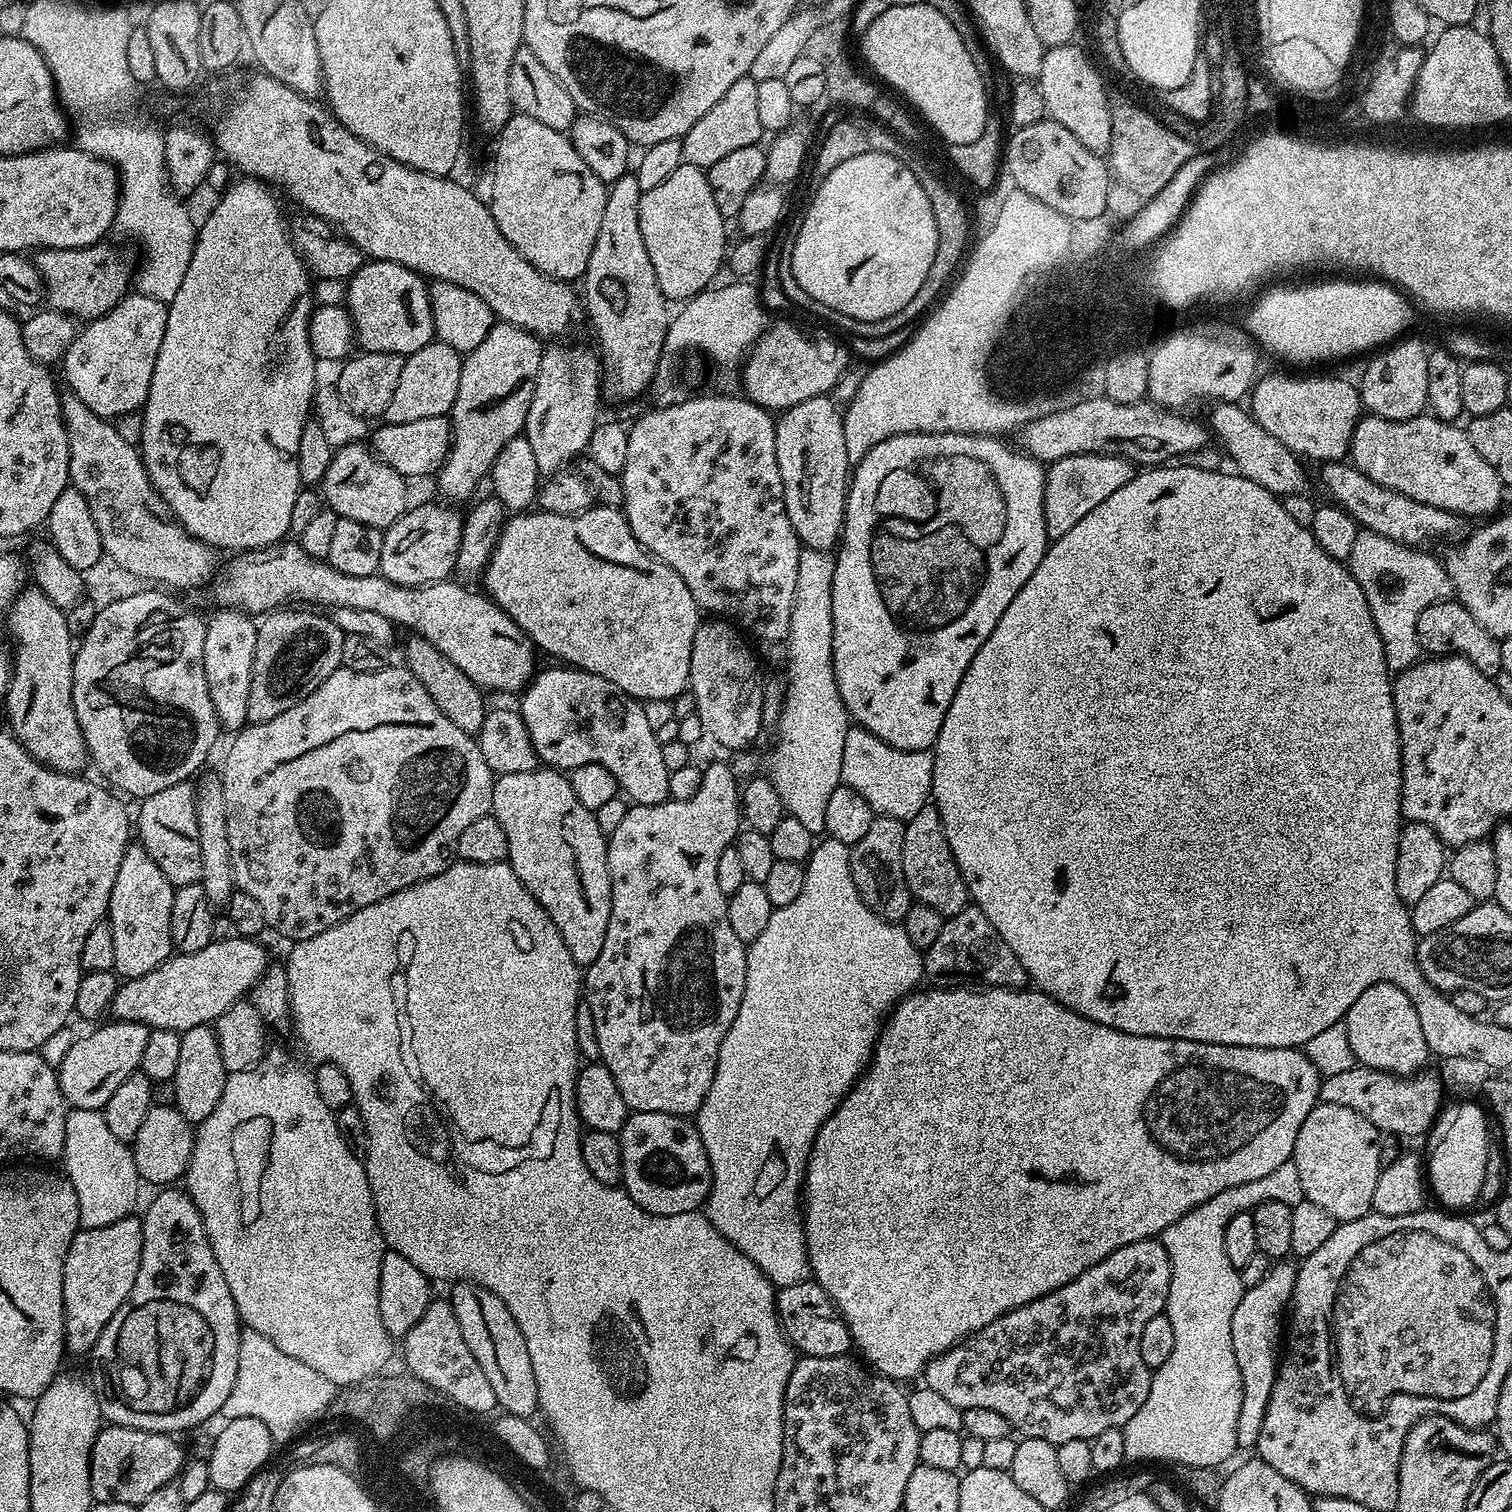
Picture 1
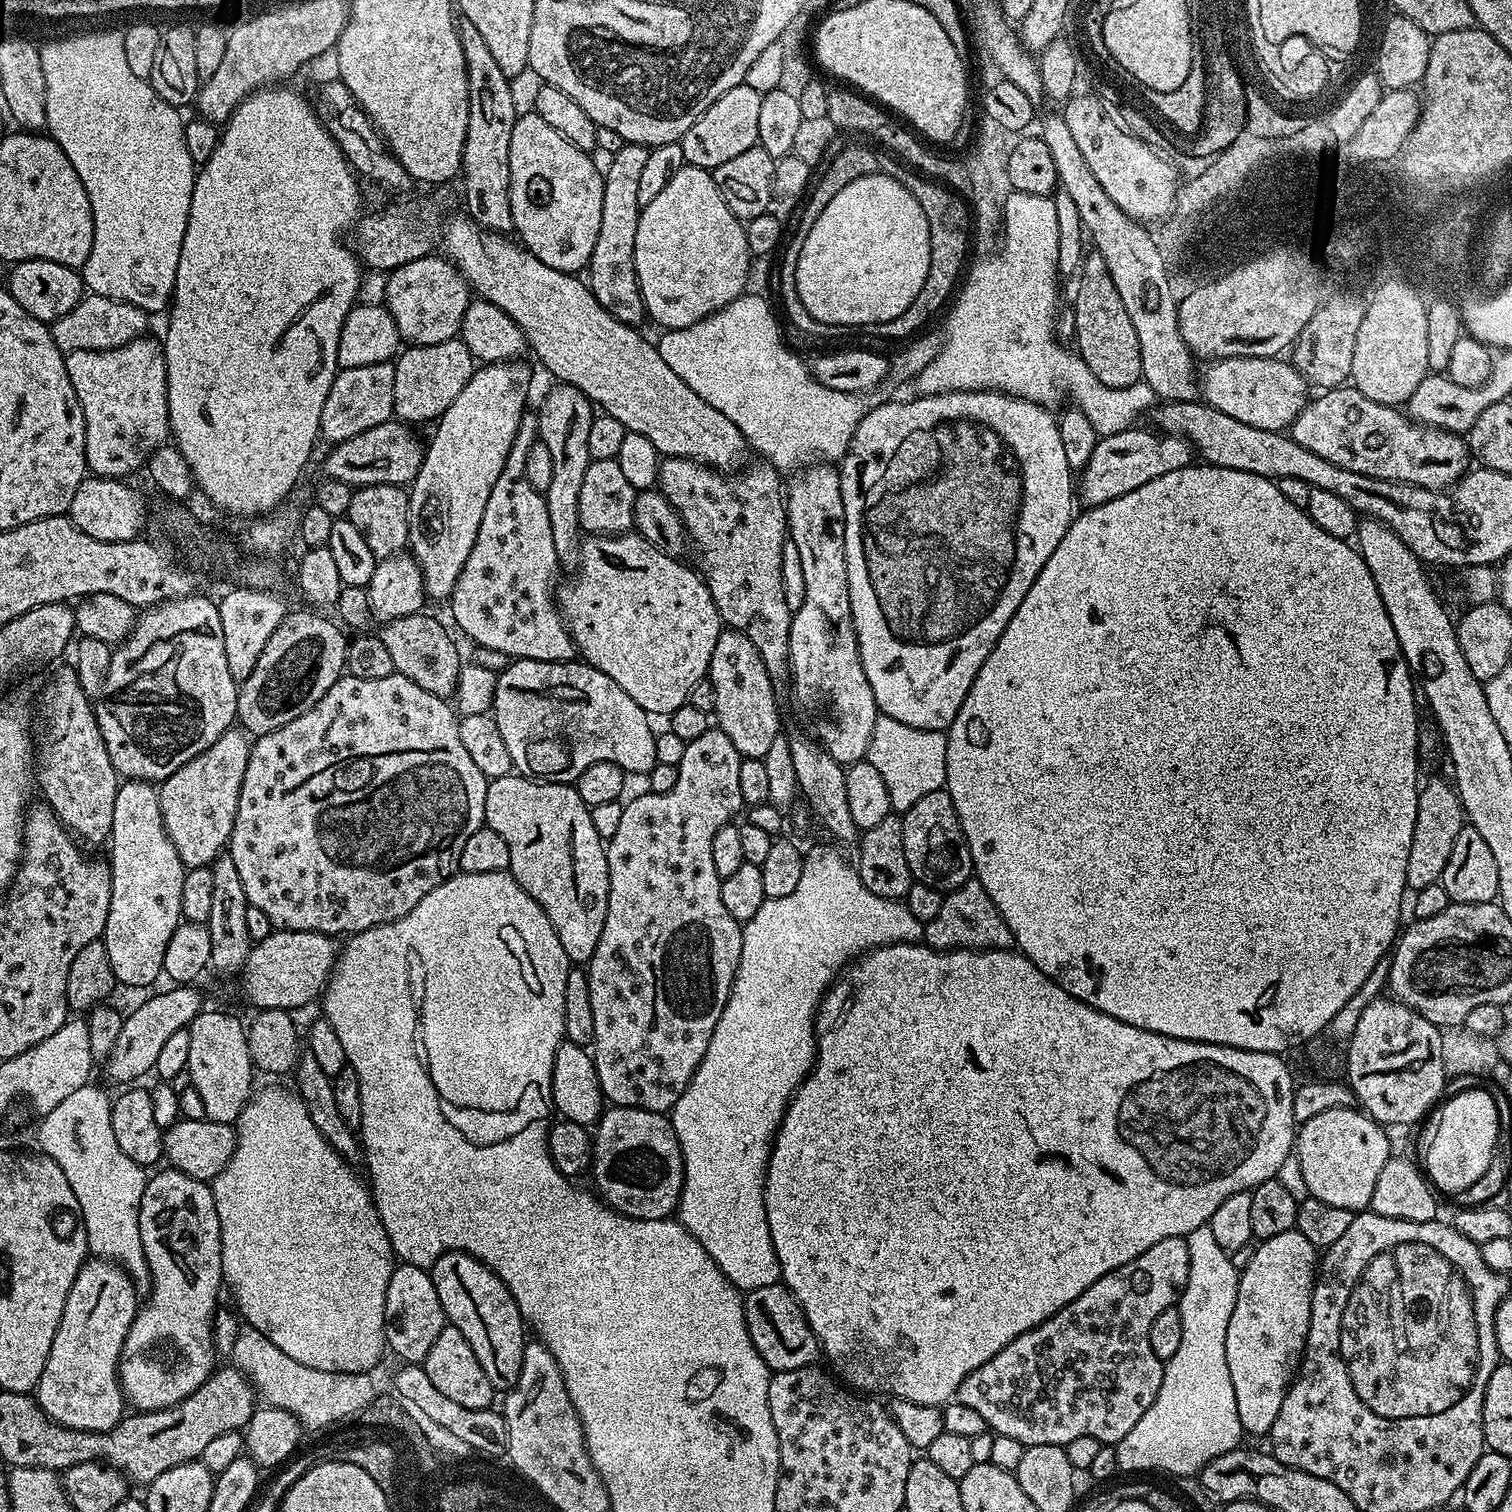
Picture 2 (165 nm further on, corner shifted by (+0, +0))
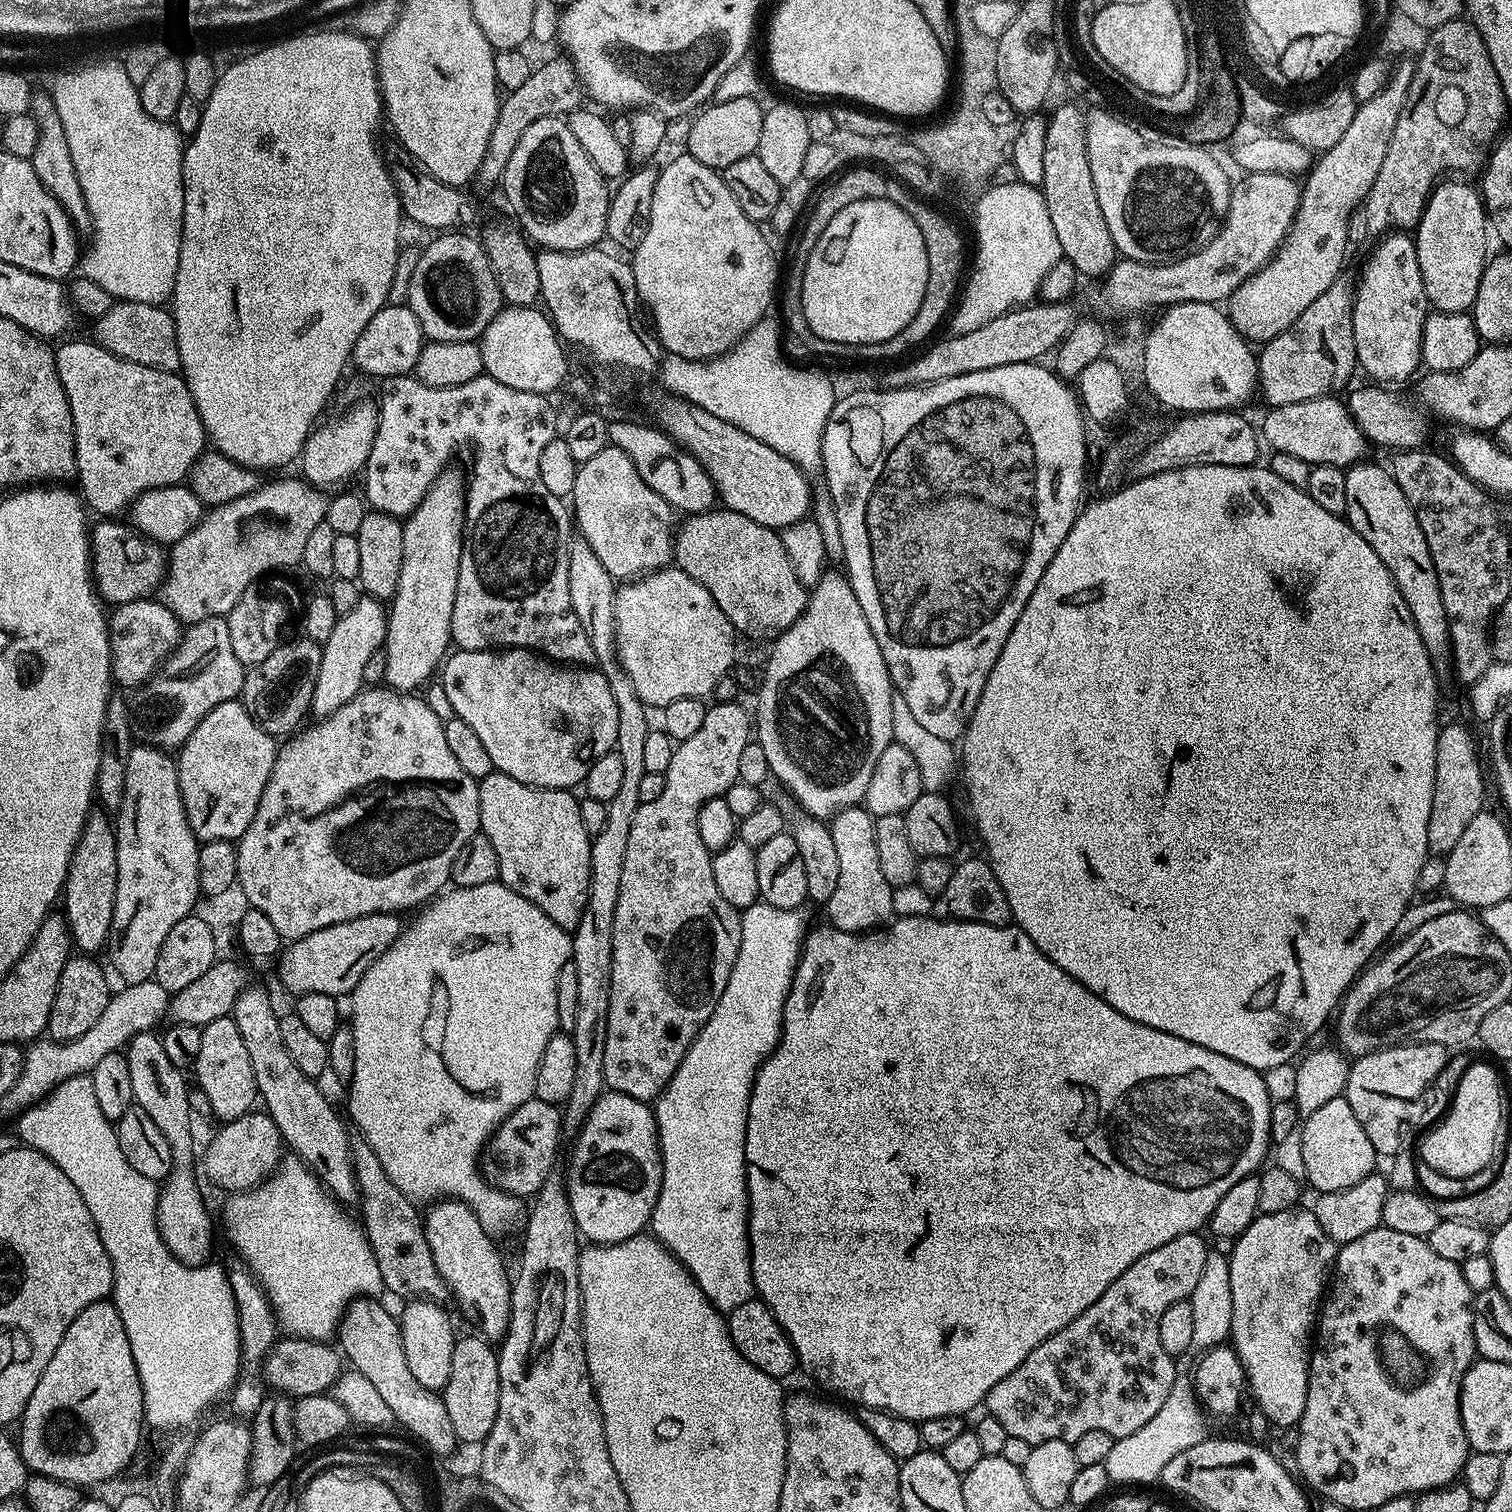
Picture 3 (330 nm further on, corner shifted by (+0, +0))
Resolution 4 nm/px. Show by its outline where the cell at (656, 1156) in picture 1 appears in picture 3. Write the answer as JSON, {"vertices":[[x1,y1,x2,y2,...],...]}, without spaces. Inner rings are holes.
{"vertices":[[605,1091,573,1144,566,1187,577,1233,592,1244,617,1244,641,1235,649,1227,662,1182,655,1111,645,1101]]}

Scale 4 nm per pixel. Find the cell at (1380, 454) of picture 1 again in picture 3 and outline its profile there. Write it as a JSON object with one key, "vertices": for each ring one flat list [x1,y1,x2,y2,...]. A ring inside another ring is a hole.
{"vertices":[[1335,395,1319,396,1306,402,1290,402,1290,406,1268,408,1264,416,1262,440,1271,447,1271,451,1292,454,1302,458,1303,462,1329,464,1342,469,1349,469,1353,464,1361,463,1370,451,1368,439,1358,430,1350,418,1348,405]]}

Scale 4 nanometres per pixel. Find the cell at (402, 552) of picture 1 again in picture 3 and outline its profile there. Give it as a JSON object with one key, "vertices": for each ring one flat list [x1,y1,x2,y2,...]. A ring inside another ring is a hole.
{"vertices":[[367,594,361,595,359,602,349,612,339,613,336,625,320,649,320,665,316,681,312,687,310,712,313,717,323,718,334,714,338,706,346,706,365,687,364,671,370,654,384,647,388,614,385,605]]}

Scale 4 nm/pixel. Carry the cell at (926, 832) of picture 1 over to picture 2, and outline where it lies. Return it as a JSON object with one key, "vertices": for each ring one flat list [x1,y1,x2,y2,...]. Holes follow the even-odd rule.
{"vertices":[[943,787,923,795,908,812,903,813,902,846,915,883,947,894,973,879,972,855,958,822,954,802]]}

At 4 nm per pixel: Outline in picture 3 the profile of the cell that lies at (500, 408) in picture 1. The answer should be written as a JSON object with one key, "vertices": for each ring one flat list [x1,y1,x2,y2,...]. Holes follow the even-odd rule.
{"vertices":[[441,471,431,481,428,493,419,497,420,505,403,521,402,574,398,574,398,590,387,609,388,629,382,649,386,654,383,683,397,692,415,693,419,684,427,685,450,652,466,495,465,477,452,471]]}

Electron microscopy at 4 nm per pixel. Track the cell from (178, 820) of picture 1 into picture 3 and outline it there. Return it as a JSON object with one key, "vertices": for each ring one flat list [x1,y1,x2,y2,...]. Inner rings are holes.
{"vertices":[[239,699,227,700,212,710,194,726,194,732,175,757,178,786,197,841,239,841,246,826,254,822,262,790,274,770,277,737,269,734,246,710]]}

